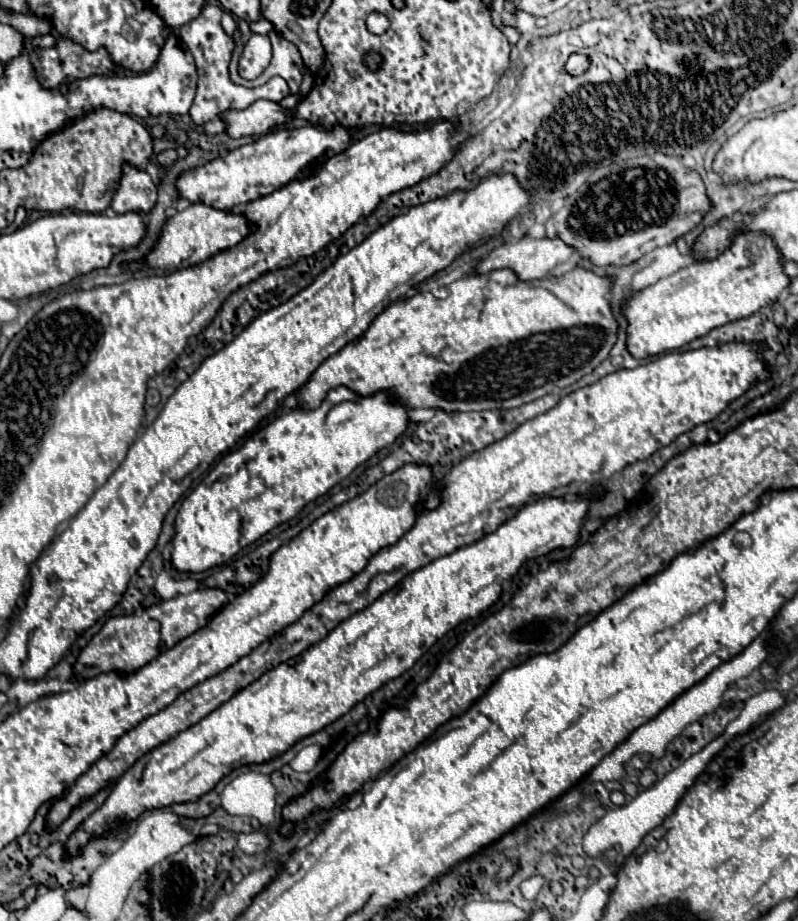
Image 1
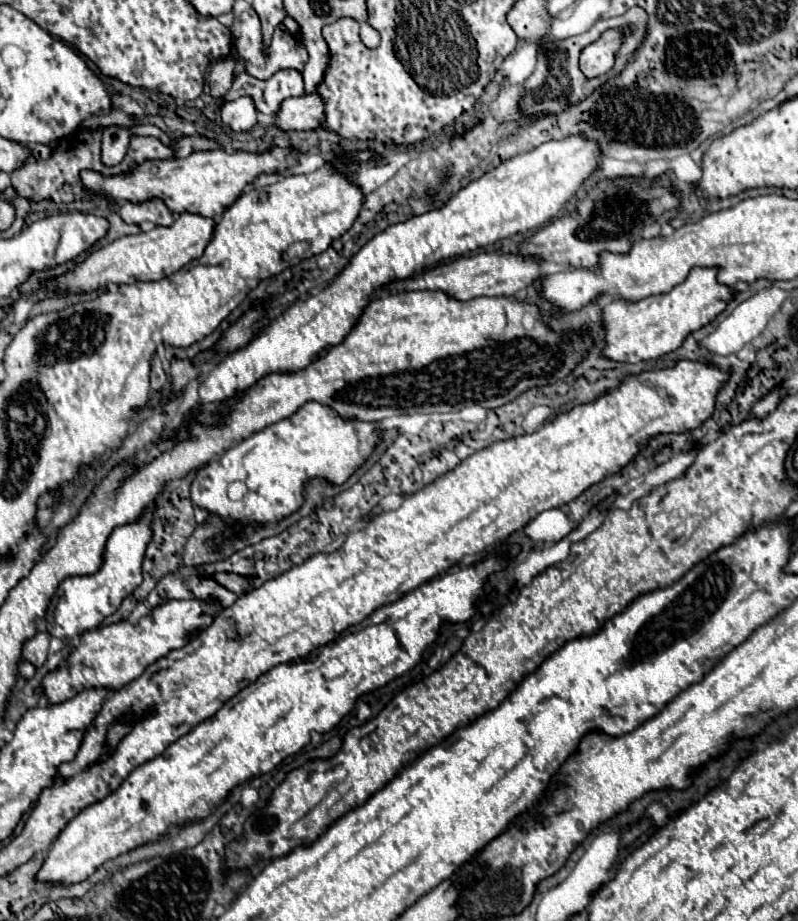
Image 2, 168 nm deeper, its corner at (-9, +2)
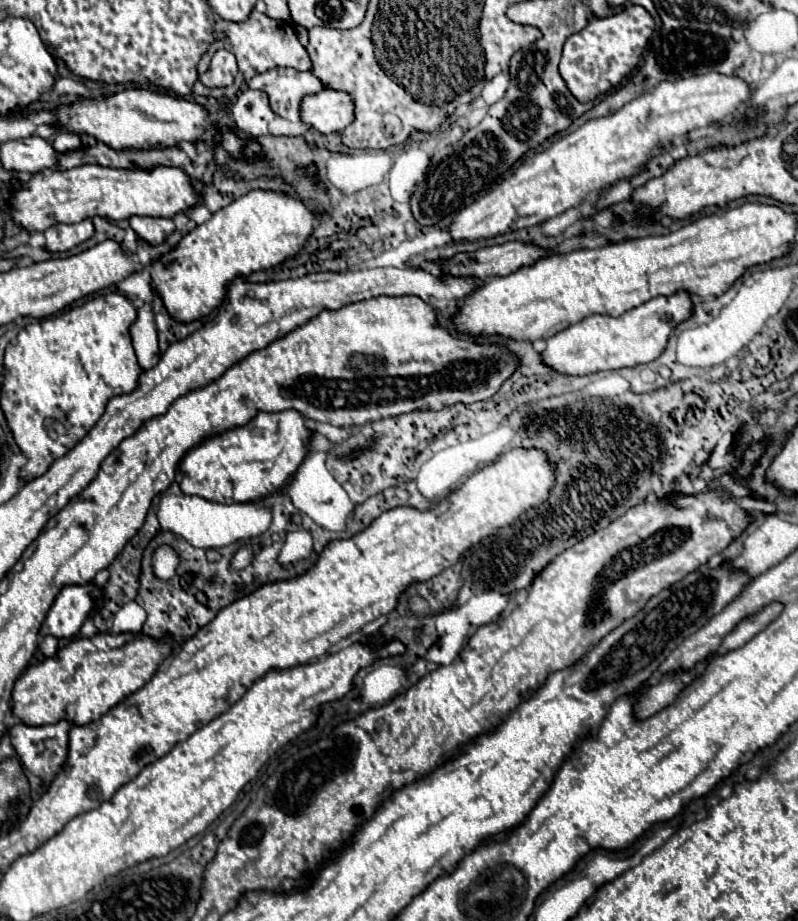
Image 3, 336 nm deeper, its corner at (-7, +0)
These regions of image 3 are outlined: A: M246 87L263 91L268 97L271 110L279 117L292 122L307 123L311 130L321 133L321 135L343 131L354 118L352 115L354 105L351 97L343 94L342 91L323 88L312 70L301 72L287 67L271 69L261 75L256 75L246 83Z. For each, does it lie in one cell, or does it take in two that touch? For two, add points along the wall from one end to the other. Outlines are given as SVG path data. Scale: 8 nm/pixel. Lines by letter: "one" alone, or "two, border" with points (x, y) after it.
A: two, border (324, 88), (312, 94), (307, 94), (300, 101), (298, 106), (300, 121)

